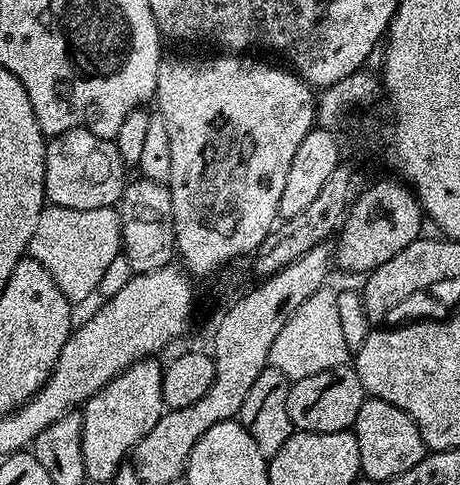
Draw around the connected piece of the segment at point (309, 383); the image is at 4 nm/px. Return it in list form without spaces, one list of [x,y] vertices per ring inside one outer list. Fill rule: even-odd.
[[[339,365],[318,371],[318,375],[306,375],[306,379],[291,382],[286,395],[286,411],[290,411],[293,430],[301,433],[351,430],[365,400],[366,394],[355,368]]]

